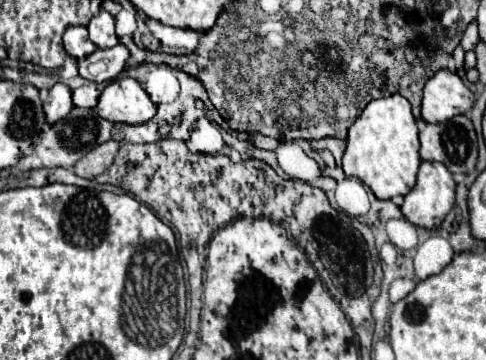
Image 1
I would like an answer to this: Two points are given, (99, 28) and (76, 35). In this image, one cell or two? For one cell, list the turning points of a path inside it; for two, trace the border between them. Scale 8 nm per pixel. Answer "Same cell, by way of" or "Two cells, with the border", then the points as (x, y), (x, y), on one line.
Two cells, with the border (87, 25), (90, 40), (92, 40), (92, 42), (97, 46), (97, 49)

